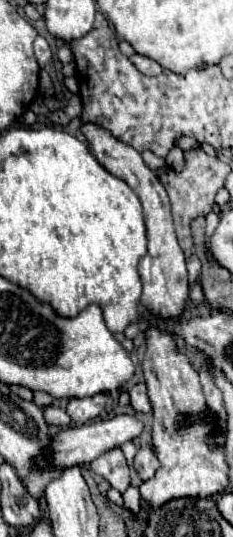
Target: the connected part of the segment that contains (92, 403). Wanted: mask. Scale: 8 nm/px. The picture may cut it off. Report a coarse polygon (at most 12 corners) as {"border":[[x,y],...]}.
{"border":[[106,395],[70,399],[66,411],[76,425],[104,411]]}

